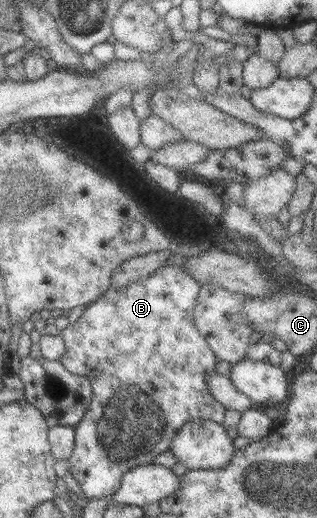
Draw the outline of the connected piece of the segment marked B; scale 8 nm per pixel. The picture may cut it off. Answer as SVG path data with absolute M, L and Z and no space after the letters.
M163 264L144 281L134 281L130 285L118 290L108 289L102 293L96 300L90 302L88 307L84 307L80 317L76 318L73 324L68 324L64 329L59 331L62 337L63 345L65 348L64 354L59 358L60 364L72 374L78 374L88 378L91 384L91 397L87 409L84 412L83 418L75 426L75 435L73 438L73 449L67 458L67 471L72 474L73 478L82 490L82 496L87 499L90 498L104 498L111 496L118 490L120 479L122 475L128 470L133 469L135 466L150 463L151 460L169 448L170 441L174 438L176 431L182 427L186 422L194 420L211 421L215 424L222 425L225 408L219 402L214 400L214 397L209 393L205 378L213 373L214 363L217 358L214 353L209 349L204 338L200 338L200 333L196 330L194 324L194 307L196 297L199 293L199 284L190 278L186 271L182 270L179 266Z

